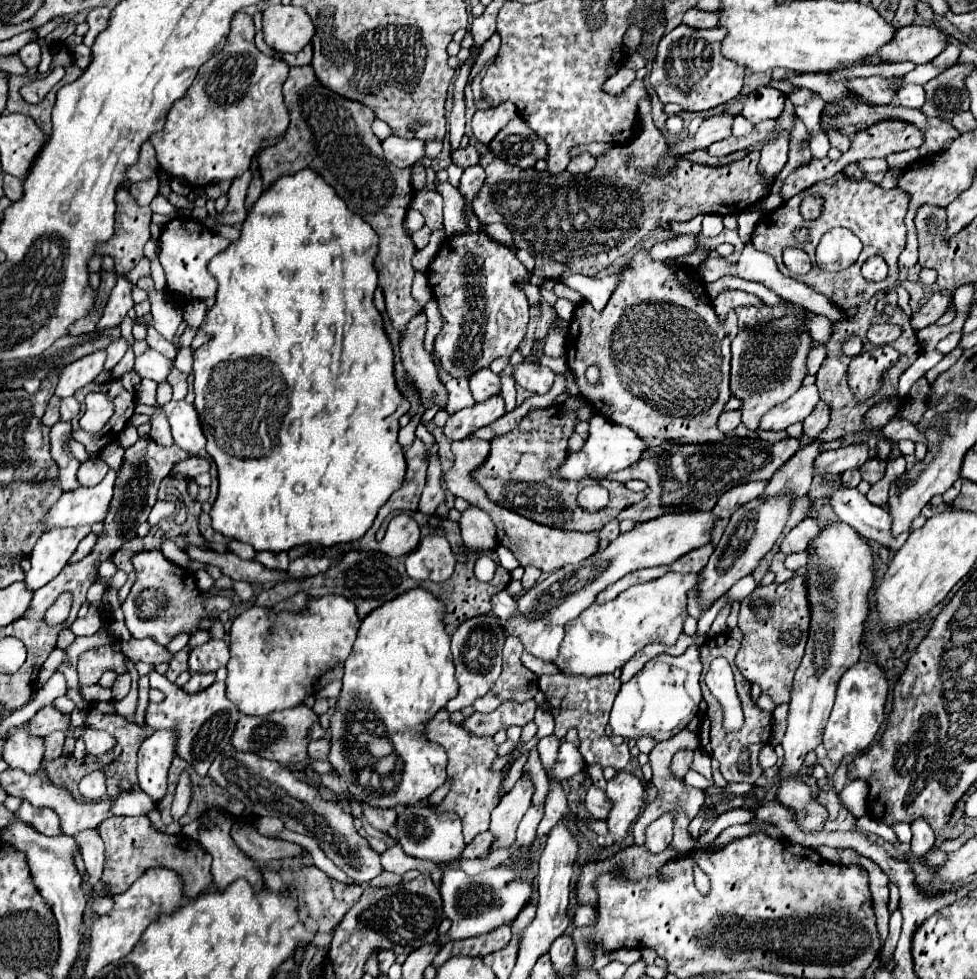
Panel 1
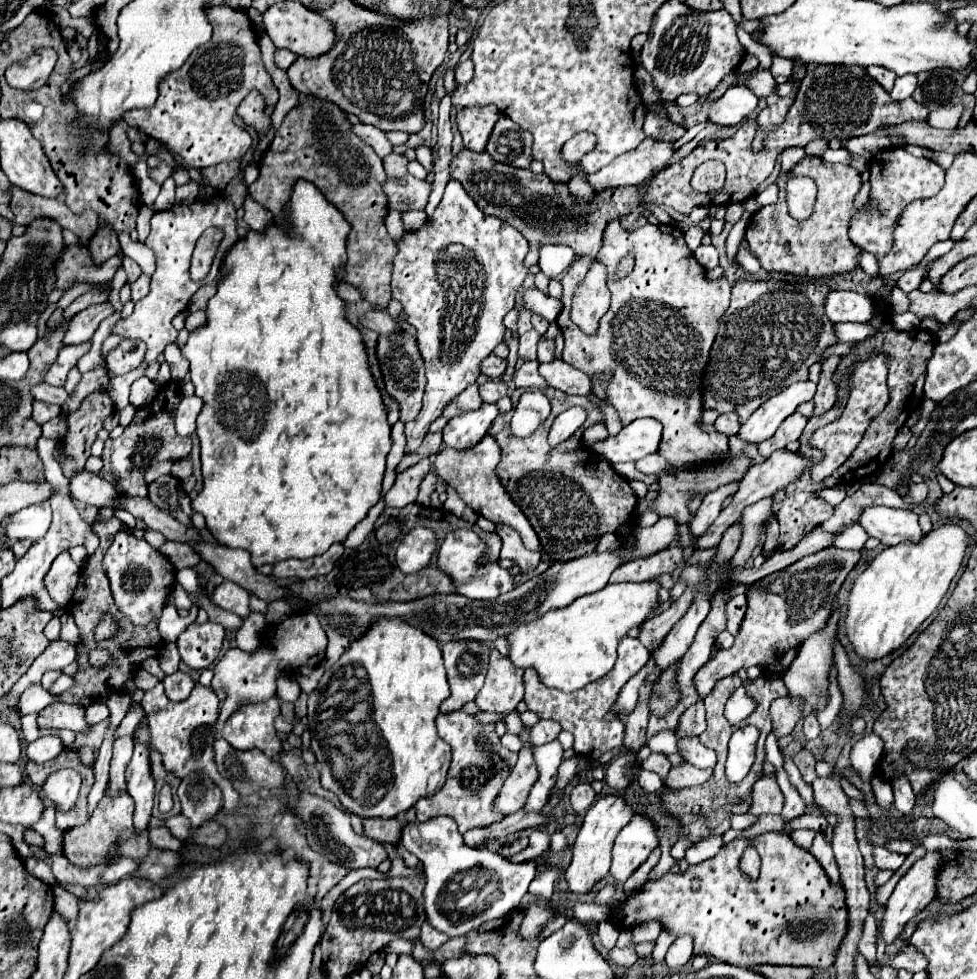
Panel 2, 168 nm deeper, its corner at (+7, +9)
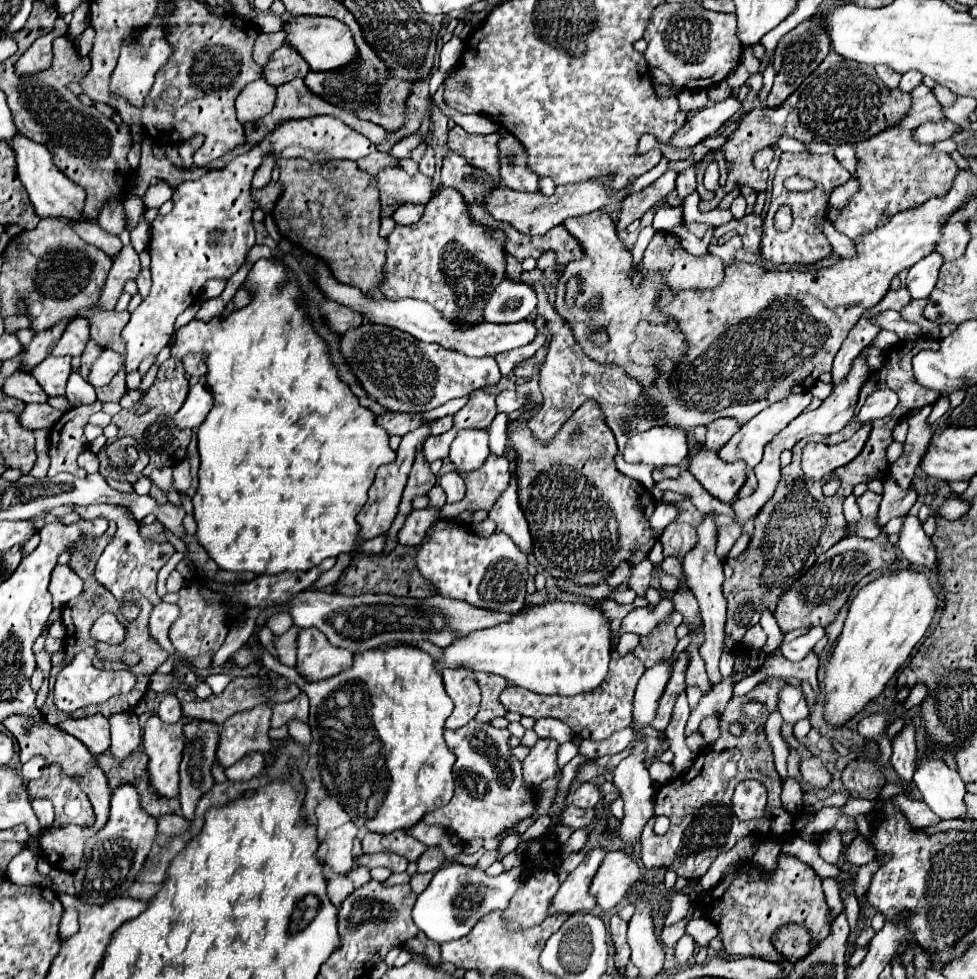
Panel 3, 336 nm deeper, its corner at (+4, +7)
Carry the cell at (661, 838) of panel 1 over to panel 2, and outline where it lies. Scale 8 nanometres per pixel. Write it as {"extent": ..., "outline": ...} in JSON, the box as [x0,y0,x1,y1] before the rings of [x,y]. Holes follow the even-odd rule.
{"extent":[611,814,659,882],"outline":[[[635,814],[633,820],[619,832],[613,846],[611,874],[615,882],[625,882],[633,870],[647,860],[653,848],[659,846],[659,830],[651,818]]]}

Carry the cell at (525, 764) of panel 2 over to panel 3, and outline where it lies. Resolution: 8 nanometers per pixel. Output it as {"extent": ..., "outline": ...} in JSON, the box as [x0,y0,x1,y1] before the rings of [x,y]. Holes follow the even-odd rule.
{"extent":[522,738,560,788],"outline":[[[544,738],[538,740],[536,746],[530,750],[528,758],[522,762],[522,772],[524,772],[524,784],[528,788],[532,788],[532,784],[536,782],[536,786],[548,778],[554,778],[560,768],[556,762],[558,756],[558,742],[554,742],[552,738]]]}

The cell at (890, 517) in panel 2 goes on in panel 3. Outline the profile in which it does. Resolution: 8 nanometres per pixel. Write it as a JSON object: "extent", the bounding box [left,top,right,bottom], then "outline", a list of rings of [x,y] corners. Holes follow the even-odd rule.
{"extent":[898,516,938,570],"outline":[[[906,516],[904,528],[900,532],[900,542],[898,542],[900,552],[910,564],[916,564],[926,570],[936,570],[938,568],[938,556],[932,540],[924,534],[922,524],[918,522],[916,516]]]}

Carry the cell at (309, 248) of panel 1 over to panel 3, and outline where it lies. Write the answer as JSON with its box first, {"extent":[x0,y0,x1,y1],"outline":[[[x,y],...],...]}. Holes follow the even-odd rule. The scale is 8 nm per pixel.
{"extent":[172,258,396,574],"outline":[[[260,258],[252,272],[248,274],[244,286],[252,290],[252,302],[244,310],[234,310],[226,320],[220,322],[220,318],[214,318],[212,322],[204,324],[202,320],[192,320],[186,326],[178,328],[174,334],[172,344],[172,356],[184,358],[188,352],[206,352],[208,360],[208,374],[206,374],[206,386],[214,394],[214,408],[202,422],[198,430],[198,452],[200,452],[200,470],[198,470],[198,490],[192,496],[194,504],[194,520],[196,520],[196,540],[198,544],[210,554],[210,558],[218,564],[222,570],[230,572],[254,572],[254,574],[280,574],[280,572],[306,572],[314,566],[318,566],[324,558],[338,556],[342,552],[353,550],[356,546],[366,554],[377,555],[382,552],[382,546],[386,545],[386,534],[369,541],[358,541],[359,526],[356,522],[356,514],[362,510],[362,506],[368,500],[368,488],[372,486],[376,478],[376,470],[384,464],[394,462],[396,454],[388,446],[388,432],[376,424],[376,414],[372,414],[368,408],[362,408],[358,404],[358,398],[350,392],[350,388],[338,378],[336,368],[328,360],[328,348],[320,340],[320,336],[314,332],[310,322],[306,320],[304,306],[302,306],[302,290],[294,278],[292,272],[288,272],[280,262],[274,258]]]}

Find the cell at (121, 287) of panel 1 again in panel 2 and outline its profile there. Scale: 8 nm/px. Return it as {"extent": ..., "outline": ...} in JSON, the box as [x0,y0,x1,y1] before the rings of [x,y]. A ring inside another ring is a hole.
{"extent":[63,300,115,344],"outline":[[[109,300],[101,302],[101,304],[87,306],[85,310],[81,310],[79,314],[73,316],[73,320],[69,324],[69,330],[63,338],[63,344],[81,344],[81,342],[91,340],[99,322],[105,320],[107,316],[111,316],[113,312],[115,312],[115,308]]]}

